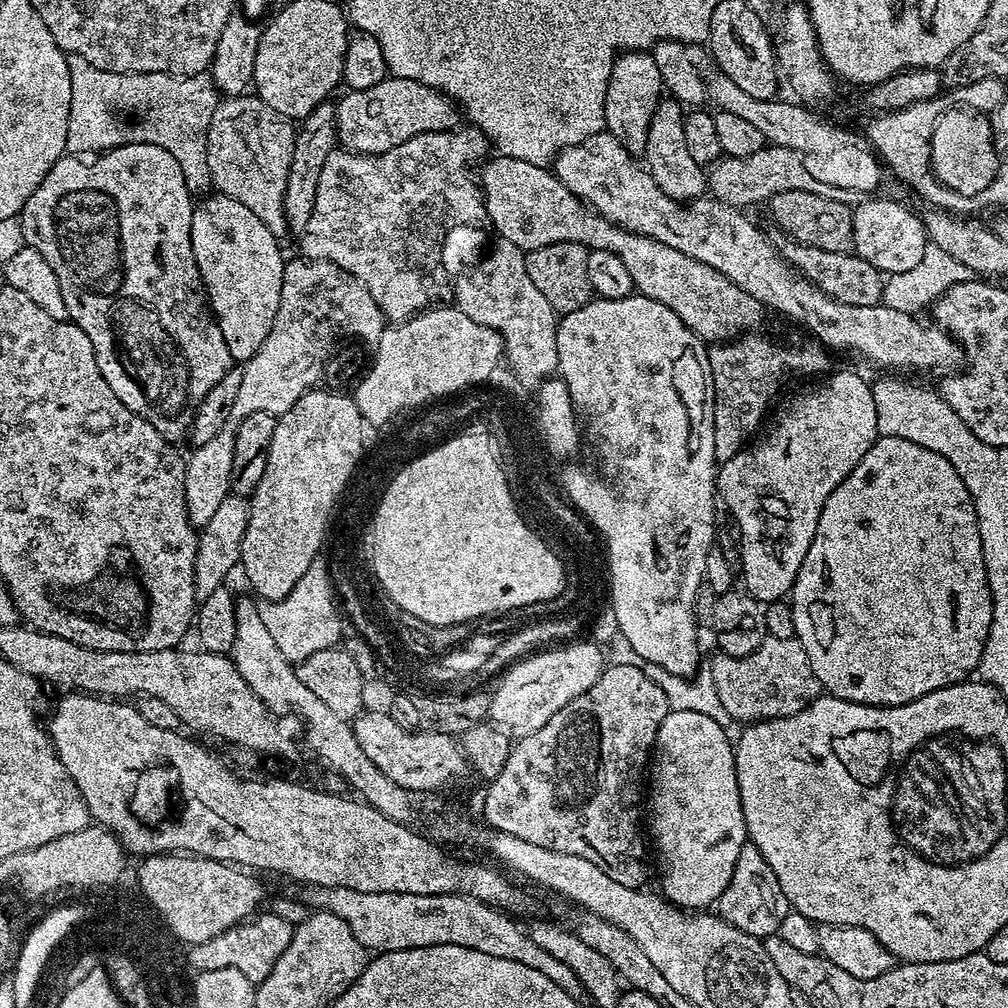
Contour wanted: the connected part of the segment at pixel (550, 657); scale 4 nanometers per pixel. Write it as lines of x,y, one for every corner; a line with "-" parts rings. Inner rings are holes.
595,642
572,643
565,643
565,648
557,652
540,650
518,659
500,676
505,675
497,682
496,689
490,692
490,720
497,729
503,730
509,737
512,735
512,738
534,734
534,730
542,730
542,726
546,726
546,722
562,710
562,706
598,682
606,667
601,645

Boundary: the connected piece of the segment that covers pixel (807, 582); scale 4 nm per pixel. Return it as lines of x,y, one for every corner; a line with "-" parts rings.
880,436
872,443
870,450
862,454
858,466
854,466
848,477
832,491
830,498
826,498
826,506
822,506
822,514
818,518
814,542
810,542
810,550
806,550
806,558
802,558
802,566
792,583
790,603
796,627
795,639
800,641
802,650
806,650
806,658
810,660
820,687
827,695
855,704
878,704
892,708
969,679
980,667
982,650
990,634
992,595
974,502
970,498
970,490
966,490
966,482
958,478
958,470
954,470
954,466
950,466
950,462
934,450
918,446
906,438

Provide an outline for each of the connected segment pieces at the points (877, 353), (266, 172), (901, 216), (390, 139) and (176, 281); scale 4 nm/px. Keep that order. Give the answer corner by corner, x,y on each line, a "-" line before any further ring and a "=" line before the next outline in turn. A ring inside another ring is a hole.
607,130
594,134
590,138
586,138
582,142
578,142
574,146
569,148
563,148
562,151
556,153
556,159
554,161
554,173
562,182
562,186
566,186
566,190
570,190
579,200
583,200
592,211
598,213
600,216
605,216
612,224
618,225
619,228
625,228
627,232
637,232
640,236
649,236
654,238
658,242
662,242
666,246
674,246
674,250
678,250
682,254
687,254
688,257
694,258
698,262
706,262
706,266
714,266
714,270
718,270
718,274
726,274
726,278
730,278
730,282
734,282
734,286
738,286
742,290
746,290
746,294
750,294
750,298
754,298
759,304
764,305
767,309
772,311
772,308
776,312
781,312
784,316
789,316
796,324
805,324
810,331
813,332
815,339
819,343
823,344
825,349
833,350
832,348
841,348
844,352
857,352
860,356
865,356
872,364
881,364
884,368
909,368
912,372
933,372
936,378
943,378
949,374
955,373
957,369
965,363
964,350
961,348
960,343
955,338
949,336
943,328
939,326
933,326
931,323
923,324
920,318
917,318
913,313
903,312
902,310
890,310
890,306
886,306
883,302
878,304
871,304
870,306
850,306
849,304
843,304
833,298
833,296
827,296
822,289
818,286
811,284
804,275
797,272
787,260
784,259
783,255
768,242
767,238
756,229
756,224
752,220
747,220
745,213
738,208
731,208
728,204
721,203
720,200
715,198
697,198
687,202
681,202
670,198
661,188
658,186
658,182
654,182
652,177
647,170
645,170
635,160
637,160
633,153
626,150
626,146
622,146
622,142
618,142
618,138
614,138
614,134
610,134
=
241,94
221,99
214,110
214,118
208,127
208,161
212,183
217,193
242,202
262,221
262,226
278,238
289,235
290,229
284,217
286,177
290,175
290,158
294,158
296,128
287,116
278,114
274,106
266,106
255,94
=
864,198
852,208
852,248
881,274
914,270
922,262
922,254
930,247
923,221
896,200
=
389,75
388,79
378,82
378,86
370,86
370,90
348,90
343,94
345,96
341,100
335,101
336,135
339,143
347,151
358,152
365,156
381,156
386,150
402,146
402,142
410,142
410,138
423,132
449,132
462,120
457,105
449,96
410,78
=
124,144
121,148
112,148
109,152
99,153
95,158
89,159
92,160
89,164
80,164
80,160
81,157
76,154
65,154
61,156
58,162
54,162
50,174
46,174
46,178
42,178
38,190
34,190
34,194
30,194
26,206
18,217
20,229
24,235
25,245
34,250
38,250
38,254
42,254
42,258
46,258
46,262
50,262
50,270
54,270
54,274
58,277
58,286
62,290
62,302
66,302
68,319
80,327
82,334
86,334
86,338
90,338
90,346
94,348
94,358
98,364
98,370
102,374
102,378
106,378
106,386
110,386
110,390
114,390
118,402
122,402
122,406
126,406
131,412
142,417
150,426
154,426
154,430
158,430
158,434
163,436
165,440
169,442
177,442
176,440
183,441
192,423
193,413
190,410
195,409
197,404
203,402
206,394
210,394
210,390
214,390
214,386
218,386
218,382
222,382
225,374
234,367
230,350
226,350
226,338
222,338
222,330
216,325
215,319
210,315
210,308
206,303
204,282
200,278
198,262
194,258
194,250
192,249
192,209
194,207
194,197
188,191
186,178
182,178
182,170
178,166
178,161
167,150
162,150
162,146
154,146
153,144

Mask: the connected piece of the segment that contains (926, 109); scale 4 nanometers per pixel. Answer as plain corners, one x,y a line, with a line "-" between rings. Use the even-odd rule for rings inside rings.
940,95
932,100
918,102
914,106
906,106
897,112
885,112
873,115
868,124
866,140
874,149
877,157
900,179
905,180
913,190
920,190
923,178
924,161
929,159
928,140
932,132
932,124
936,124
936,112
940,108
948,108
952,100
944,100

